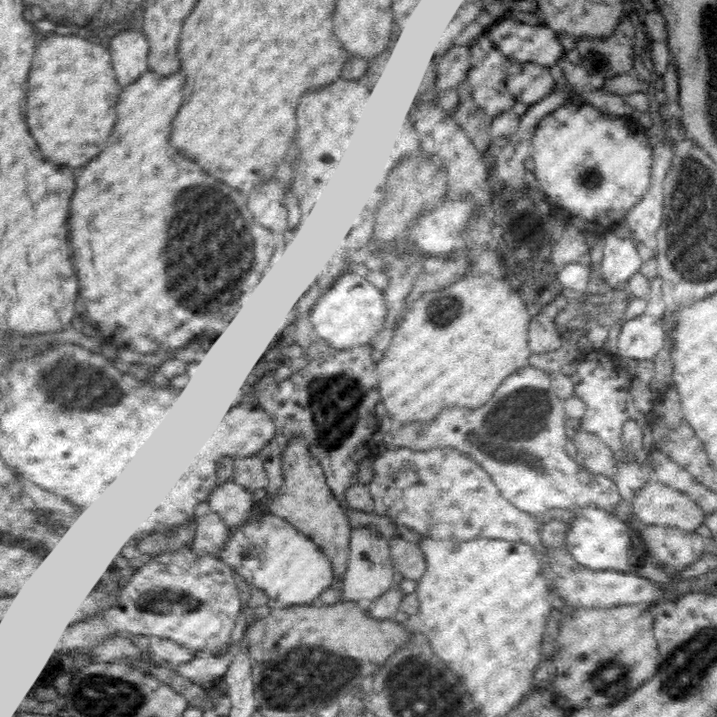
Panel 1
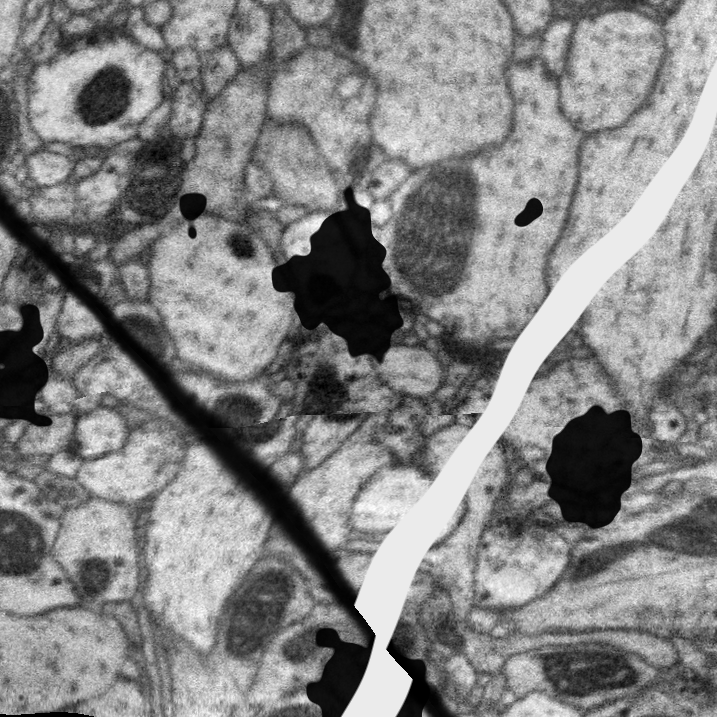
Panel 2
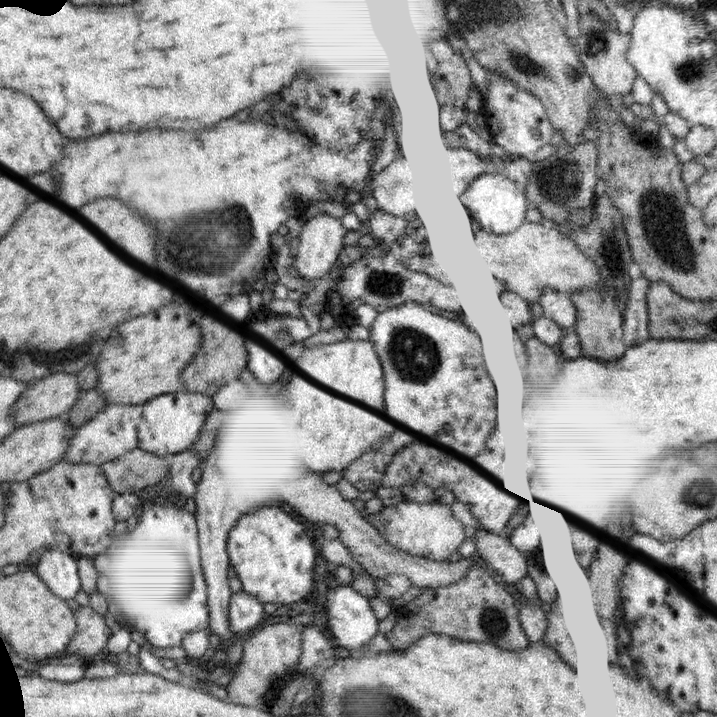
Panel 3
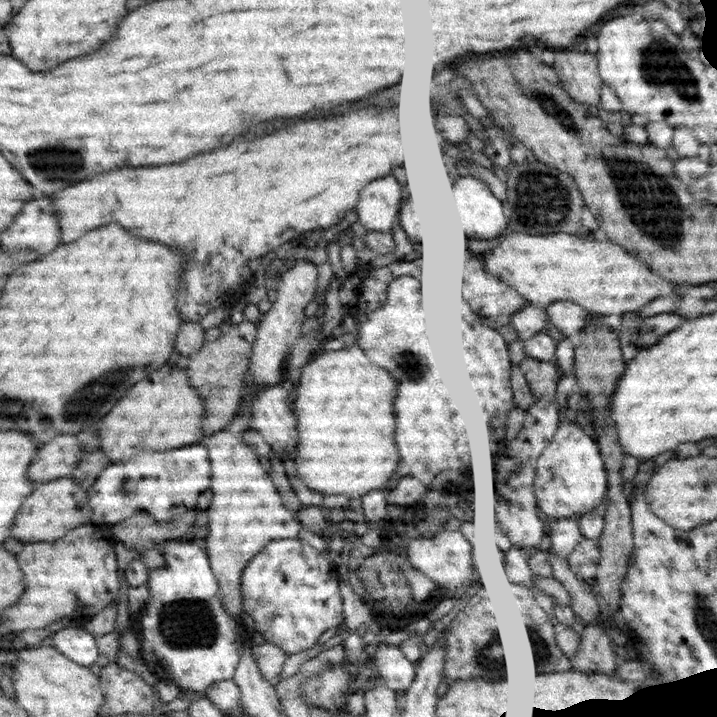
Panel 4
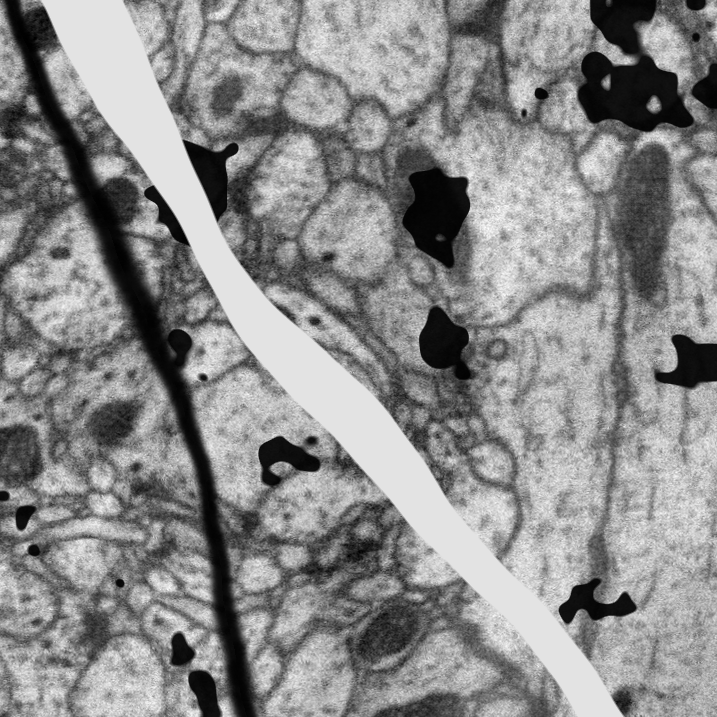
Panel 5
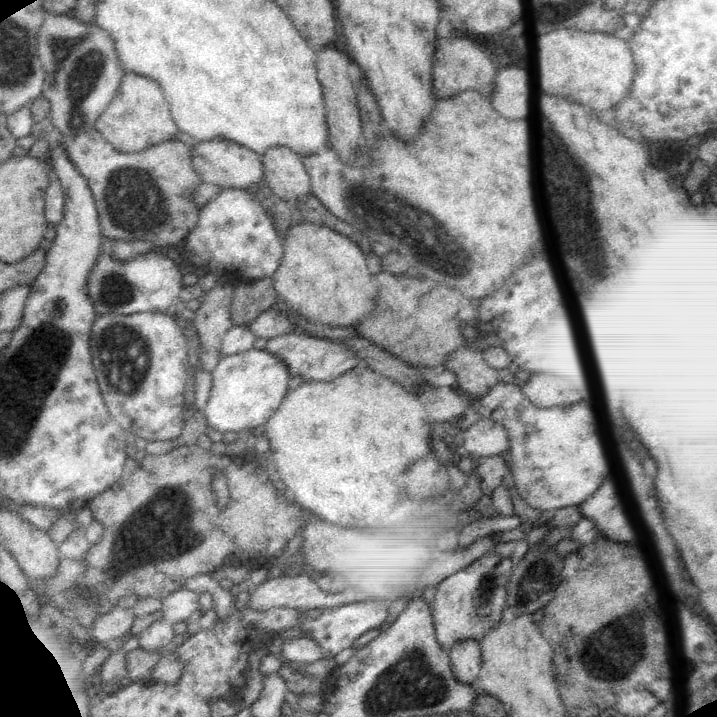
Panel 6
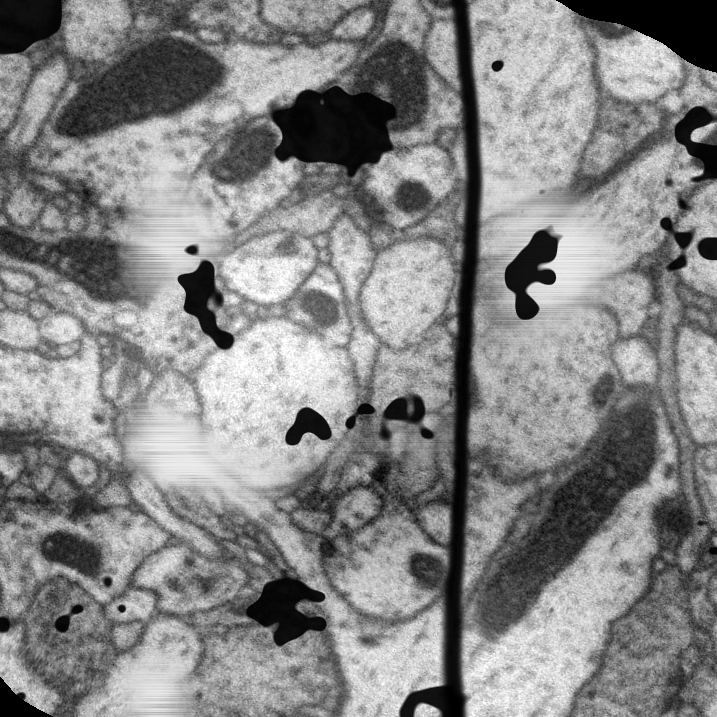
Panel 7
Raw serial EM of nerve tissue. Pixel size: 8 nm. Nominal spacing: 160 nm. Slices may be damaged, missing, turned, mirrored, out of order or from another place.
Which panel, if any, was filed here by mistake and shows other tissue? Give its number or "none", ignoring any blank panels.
none

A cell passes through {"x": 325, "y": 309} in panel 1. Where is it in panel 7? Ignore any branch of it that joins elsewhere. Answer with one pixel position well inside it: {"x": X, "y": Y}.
{"x": 268, "y": 270}

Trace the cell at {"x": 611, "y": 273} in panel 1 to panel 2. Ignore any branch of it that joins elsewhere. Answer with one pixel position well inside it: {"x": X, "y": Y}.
{"x": 50, "y": 169}

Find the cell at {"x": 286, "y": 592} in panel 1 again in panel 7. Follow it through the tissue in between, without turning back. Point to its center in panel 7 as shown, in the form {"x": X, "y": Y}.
{"x": 387, "y": 572}

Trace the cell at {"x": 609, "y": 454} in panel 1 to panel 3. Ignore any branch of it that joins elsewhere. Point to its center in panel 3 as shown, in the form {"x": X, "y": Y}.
{"x": 511, "y": 566}

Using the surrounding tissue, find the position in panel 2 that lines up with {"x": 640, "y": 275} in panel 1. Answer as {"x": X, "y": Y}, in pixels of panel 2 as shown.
{"x": 36, "y": 190}

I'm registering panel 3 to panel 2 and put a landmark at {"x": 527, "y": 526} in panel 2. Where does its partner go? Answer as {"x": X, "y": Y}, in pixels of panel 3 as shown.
{"x": 479, "y": 108}

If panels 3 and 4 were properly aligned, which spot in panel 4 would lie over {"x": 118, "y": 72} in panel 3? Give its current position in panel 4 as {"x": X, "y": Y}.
{"x": 90, "y": 115}

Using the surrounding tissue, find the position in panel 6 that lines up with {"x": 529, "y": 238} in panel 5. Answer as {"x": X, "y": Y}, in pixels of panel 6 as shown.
{"x": 473, "y": 184}

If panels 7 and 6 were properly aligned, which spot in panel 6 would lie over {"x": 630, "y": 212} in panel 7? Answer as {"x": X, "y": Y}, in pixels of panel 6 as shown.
{"x": 395, "y": 36}

